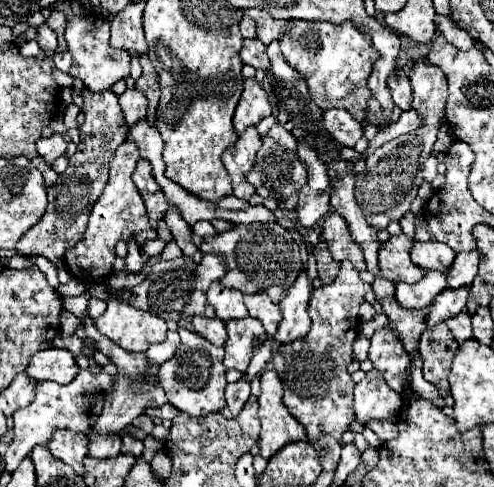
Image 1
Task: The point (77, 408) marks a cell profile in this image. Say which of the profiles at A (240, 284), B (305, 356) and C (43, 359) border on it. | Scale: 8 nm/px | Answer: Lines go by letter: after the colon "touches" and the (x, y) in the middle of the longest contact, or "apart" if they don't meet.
A: apart
B: apart
C: touches (60, 383)

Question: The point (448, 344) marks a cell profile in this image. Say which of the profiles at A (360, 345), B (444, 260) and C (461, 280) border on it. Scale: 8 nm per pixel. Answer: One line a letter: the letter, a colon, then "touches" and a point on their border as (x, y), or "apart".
A: apart
B: apart
C: apart

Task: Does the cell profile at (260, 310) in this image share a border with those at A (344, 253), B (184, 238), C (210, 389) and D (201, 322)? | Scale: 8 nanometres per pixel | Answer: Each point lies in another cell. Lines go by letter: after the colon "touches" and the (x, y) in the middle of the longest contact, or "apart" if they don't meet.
A: apart
B: apart
C: apart
D: apart

